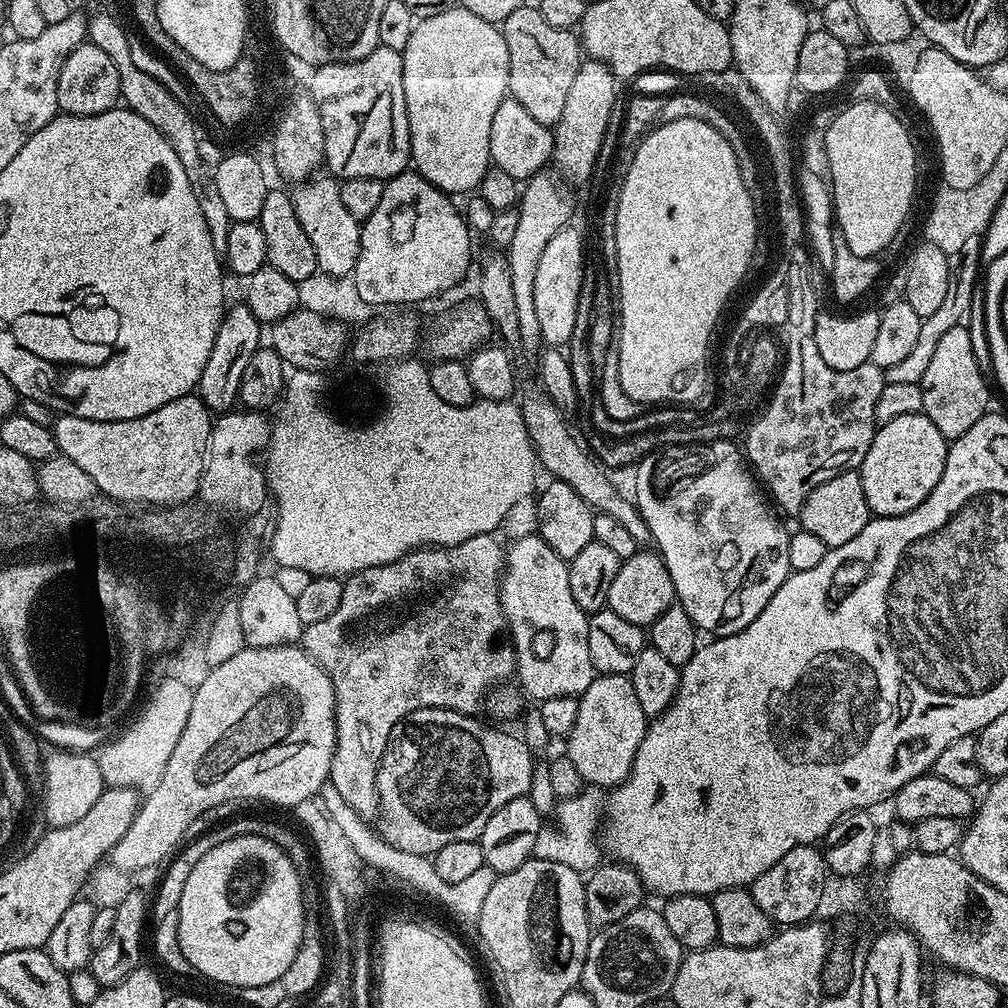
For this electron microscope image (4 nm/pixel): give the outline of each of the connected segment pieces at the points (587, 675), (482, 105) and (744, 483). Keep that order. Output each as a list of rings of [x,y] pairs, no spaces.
[[[531,534],[532,536],[520,536],[512,545],[506,548],[506,567],[500,577],[500,601],[502,602],[502,610],[504,616],[508,620],[508,630],[512,638],[512,646],[516,650],[516,670],[515,679],[518,681],[519,687],[522,689],[523,695],[528,696],[533,702],[541,700],[549,700],[550,698],[562,698],[563,696],[579,697],[590,686],[590,682],[596,679],[598,673],[596,667],[590,662],[590,641],[586,639],[586,630],[588,629],[589,613],[582,610],[582,606],[578,606],[578,602],[574,602],[574,594],[570,594],[570,574],[565,560],[558,554],[554,554],[554,550],[550,550],[550,546],[546,546],[546,542],[539,534]]]
[[[459,6],[417,19],[403,50],[404,93],[410,126],[411,163],[415,171],[443,192],[475,193],[490,167],[490,126],[498,106],[509,95],[510,54],[497,25]]]
[[[743,459],[736,464],[728,460],[725,464],[720,464],[720,468],[712,468],[708,476],[700,476],[700,480],[692,484],[680,484],[680,488],[672,492],[667,502],[656,500],[656,496],[652,496],[652,488],[648,488],[648,463],[637,463],[634,471],[636,509],[640,511],[650,530],[655,551],[664,558],[666,570],[674,582],[676,600],[682,610],[690,614],[701,633],[712,632],[708,634],[713,637],[729,636],[750,626],[750,622],[754,622],[754,618],[762,614],[766,602],[774,598],[778,586],[782,586],[782,582],[786,582],[790,574],[789,529],[780,525],[781,517],[766,499],[765,489],[751,467]]]

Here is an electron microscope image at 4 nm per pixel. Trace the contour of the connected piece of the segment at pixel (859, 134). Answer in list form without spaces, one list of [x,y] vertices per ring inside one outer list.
[[[860,104],[853,108],[852,112],[844,112],[844,120],[837,116],[830,127],[829,133],[829,152],[830,172],[832,173],[832,181],[836,184],[836,197],[838,205],[838,222],[844,224],[844,236],[846,238],[846,246],[850,246],[850,250],[854,250],[854,254],[859,256],[875,256],[879,257],[880,252],[884,252],[888,248],[888,243],[896,236],[896,228],[900,228],[904,224],[904,212],[908,212],[912,208],[912,174],[914,175],[914,153],[912,150],[911,132],[906,130],[905,125],[896,124],[896,120],[890,114],[889,109],[880,107],[876,112],[868,112],[868,105]]]

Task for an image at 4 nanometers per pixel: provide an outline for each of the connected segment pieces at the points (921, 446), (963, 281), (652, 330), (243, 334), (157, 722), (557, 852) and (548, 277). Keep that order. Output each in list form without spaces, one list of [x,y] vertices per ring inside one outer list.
[[[923,412],[918,414],[902,414],[902,418],[894,418],[894,422],[879,425],[870,442],[870,450],[866,450],[866,458],[858,469],[862,478],[862,490],[866,490],[866,502],[876,516],[901,516],[914,506],[918,506],[938,486],[938,478],[942,478],[942,470],[946,466],[946,454],[949,441],[930,422]]]
[[[981,237],[969,238],[957,251],[949,255],[948,265],[950,266],[950,279],[946,289],[946,298],[942,306],[934,314],[925,316],[922,319],[922,331],[918,333],[918,343],[914,345],[914,350],[903,362],[898,362],[895,366],[884,369],[884,379],[887,382],[914,382],[920,383],[922,374],[926,370],[930,361],[932,361],[934,350],[938,346],[938,341],[948,333],[954,330],[965,319],[963,316],[972,308],[972,299],[978,296],[978,281],[982,276],[982,261],[980,258]]]
[[[682,118],[678,122],[670,122],[666,126],[654,129],[646,139],[638,146],[638,150],[633,156],[633,161],[630,162],[629,170],[621,179],[621,194],[617,198],[617,218],[616,218],[616,269],[614,276],[620,279],[620,288],[618,284],[618,378],[622,378],[622,390],[626,390],[626,394],[636,392],[636,400],[641,406],[652,406],[648,404],[682,404],[682,406],[690,405],[692,392],[700,392],[701,367],[702,367],[702,342],[708,339],[708,327],[710,321],[716,320],[716,308],[724,300],[727,288],[731,288],[734,292],[737,291],[734,284],[737,278],[745,279],[742,272],[742,266],[748,264],[748,252],[750,250],[750,209],[748,209],[748,198],[746,186],[742,182],[742,174],[739,173],[738,158],[734,154],[734,150],[730,142],[726,142],[726,138],[722,138],[722,134],[718,134],[718,130],[714,130],[706,122],[695,120],[694,118]]]
[[[240,302],[227,309],[224,320],[218,326],[218,334],[214,338],[214,350],[210,350],[210,358],[206,358],[206,370],[202,370],[202,378],[198,385],[200,401],[213,414],[223,414],[233,407],[240,399],[242,374],[250,358],[262,347],[260,340],[262,325],[258,318],[249,310],[247,303]]]
[[[165,679],[154,689],[156,693],[149,698],[144,713],[117,740],[109,739],[99,749],[100,769],[109,788],[151,790],[162,778],[162,770],[166,770],[166,762],[170,762],[170,754],[174,754],[174,746],[182,738],[182,730],[186,730],[193,689],[174,679]]]
[[[588,786],[578,796],[561,799],[555,806],[554,818],[560,828],[541,827],[538,842],[534,842],[533,857],[546,862],[562,862],[562,866],[570,866],[581,874],[591,873],[602,860],[602,844],[596,841],[596,827],[601,827],[602,817],[606,812],[606,800],[601,789]]]
[[[564,228],[550,238],[538,262],[538,274],[534,277],[534,310],[538,314],[538,326],[542,326],[540,339],[548,346],[567,346],[574,334],[574,318],[578,318],[578,294],[586,265],[584,240],[574,228]]]

